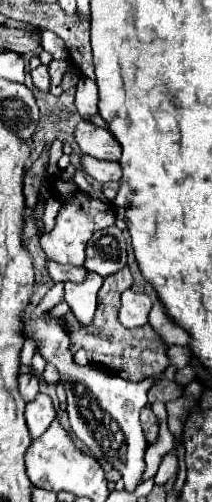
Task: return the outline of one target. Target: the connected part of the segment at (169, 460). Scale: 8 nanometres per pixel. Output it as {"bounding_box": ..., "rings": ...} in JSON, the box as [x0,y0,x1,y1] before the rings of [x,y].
{"bounding_box":[153,444,179,485],"rings":[[[175,444],[172,451],[164,456],[157,473],[153,477],[155,484],[164,485],[171,477],[176,475],[179,468],[176,448]]]}

